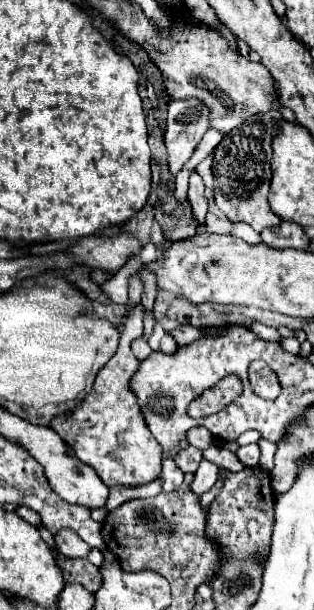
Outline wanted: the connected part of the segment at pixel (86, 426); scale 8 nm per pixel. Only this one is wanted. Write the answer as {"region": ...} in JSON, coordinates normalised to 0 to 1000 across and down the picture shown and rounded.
{"region":[[[430,507],[398,526],[379,572],[309,611],[290,644],[226,674],[169,687],[162,700],[232,733],[239,746],[290,762],[334,795],[430,798],[468,795],[506,782],[513,772],[513,730],[475,710],[430,648],[411,641],[417,611],[443,602],[417,575],[417,559],[455,549],[455,507]]]}

